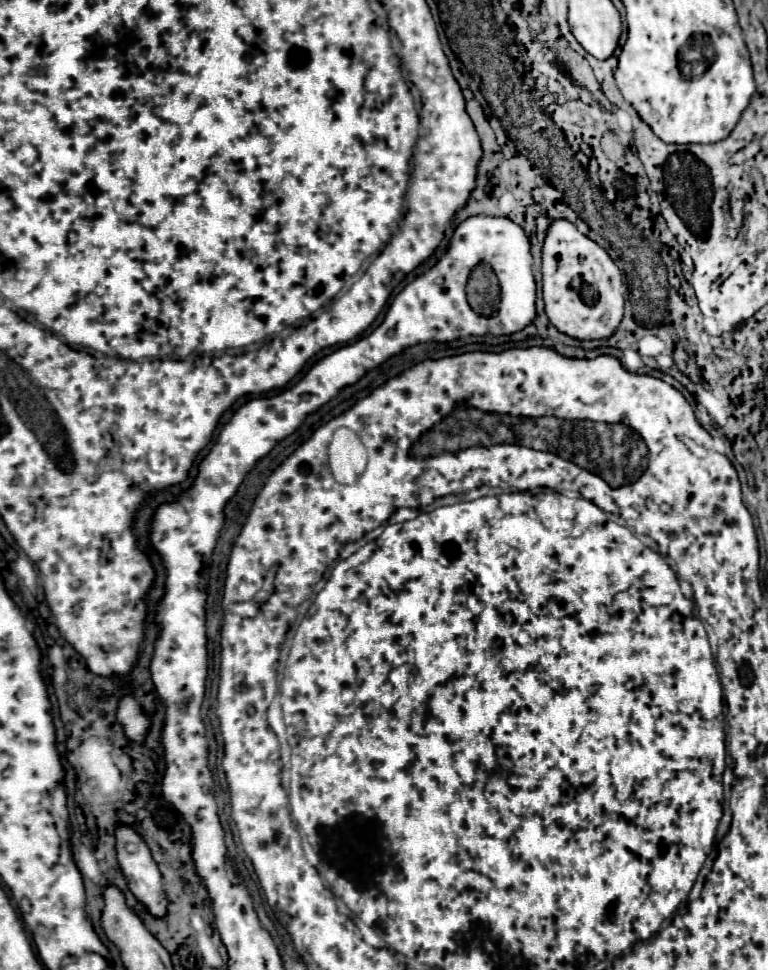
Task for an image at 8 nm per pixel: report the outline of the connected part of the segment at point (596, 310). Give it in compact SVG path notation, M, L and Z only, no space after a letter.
M567 220L549 226L543 244L543 300L547 318L559 332L577 340L611 338L625 310L621 284L621 270L597 242L583 236Z

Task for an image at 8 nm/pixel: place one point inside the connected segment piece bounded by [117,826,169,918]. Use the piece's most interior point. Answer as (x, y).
(143, 877)

